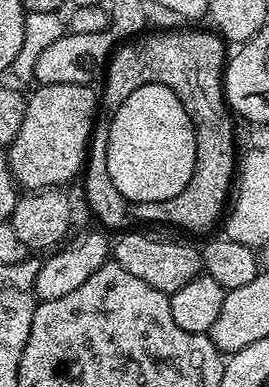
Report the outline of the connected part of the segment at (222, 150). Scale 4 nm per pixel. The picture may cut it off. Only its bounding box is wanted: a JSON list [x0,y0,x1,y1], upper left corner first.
[133,28,237,234]

